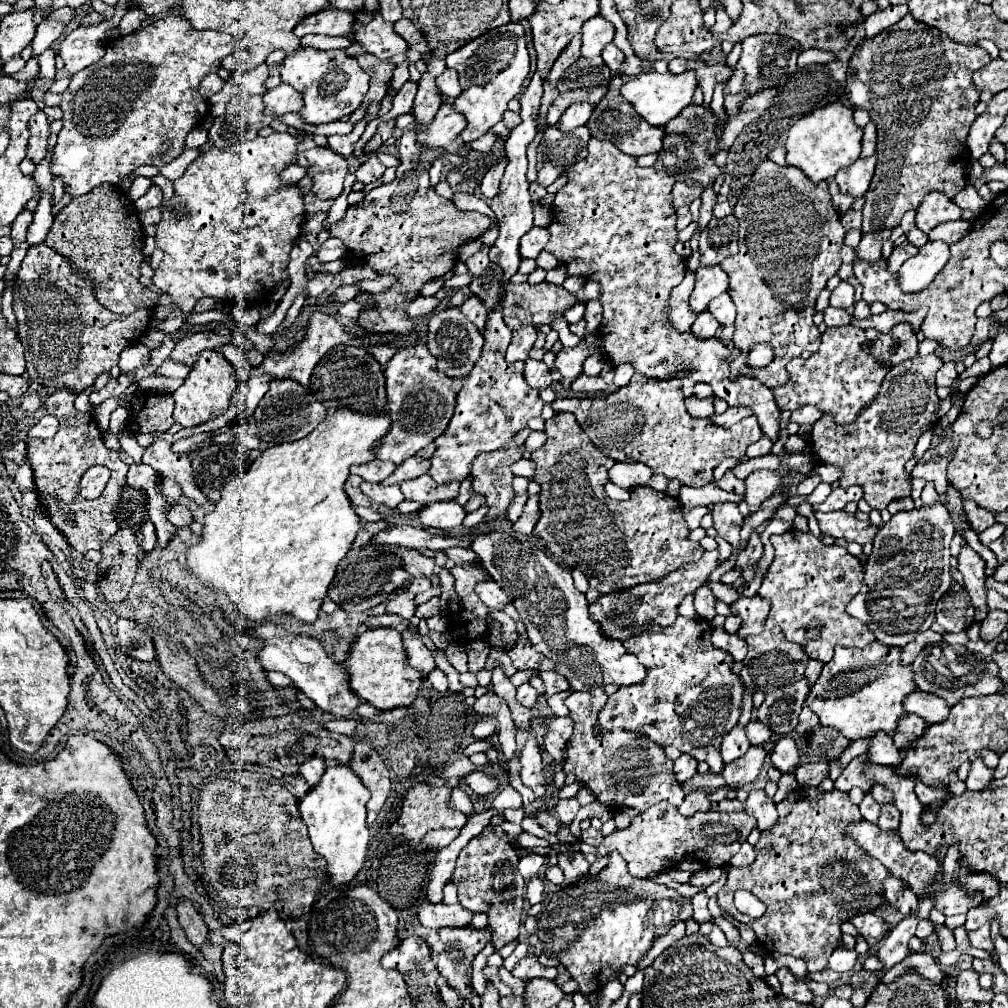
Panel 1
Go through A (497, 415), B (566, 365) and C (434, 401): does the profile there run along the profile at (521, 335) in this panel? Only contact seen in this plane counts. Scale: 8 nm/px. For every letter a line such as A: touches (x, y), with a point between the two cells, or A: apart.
A: touches (507, 348)
B: apart
C: apart

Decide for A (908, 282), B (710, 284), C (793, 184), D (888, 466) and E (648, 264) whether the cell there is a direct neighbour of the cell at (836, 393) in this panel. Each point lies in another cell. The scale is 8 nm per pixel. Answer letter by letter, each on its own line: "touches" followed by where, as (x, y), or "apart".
A: apart
B: apart
C: touches (796, 357)
D: touches (863, 410)
E: touches (774, 400)

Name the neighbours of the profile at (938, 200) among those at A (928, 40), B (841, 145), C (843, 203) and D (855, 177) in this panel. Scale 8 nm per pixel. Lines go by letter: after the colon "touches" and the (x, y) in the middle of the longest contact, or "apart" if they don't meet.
A: touches (932, 191)
B: apart
C: apart
D: apart

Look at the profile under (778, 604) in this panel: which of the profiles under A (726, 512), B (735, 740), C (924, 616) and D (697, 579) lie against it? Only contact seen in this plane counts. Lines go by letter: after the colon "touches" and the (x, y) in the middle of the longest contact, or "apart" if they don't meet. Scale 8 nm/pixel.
A: apart
B: apart
C: touches (851, 600)
D: apart

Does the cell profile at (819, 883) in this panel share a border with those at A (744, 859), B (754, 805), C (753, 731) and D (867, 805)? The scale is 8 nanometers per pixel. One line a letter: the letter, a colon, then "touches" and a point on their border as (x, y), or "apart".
A: touches (750, 863)
B: touches (774, 823)
C: apart
D: touches (859, 812)

